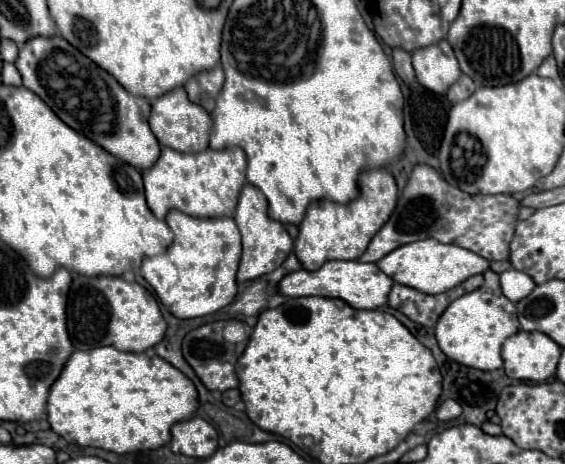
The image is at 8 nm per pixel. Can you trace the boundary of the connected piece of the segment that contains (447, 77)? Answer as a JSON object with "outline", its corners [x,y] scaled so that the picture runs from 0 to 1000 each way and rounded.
{"outline":[[[781,84],[770,97],[735,110],[731,144],[735,144],[738,175],[752,192],[777,200],[777,205],[784,205],[816,162],[805,114],[788,84]]]}

